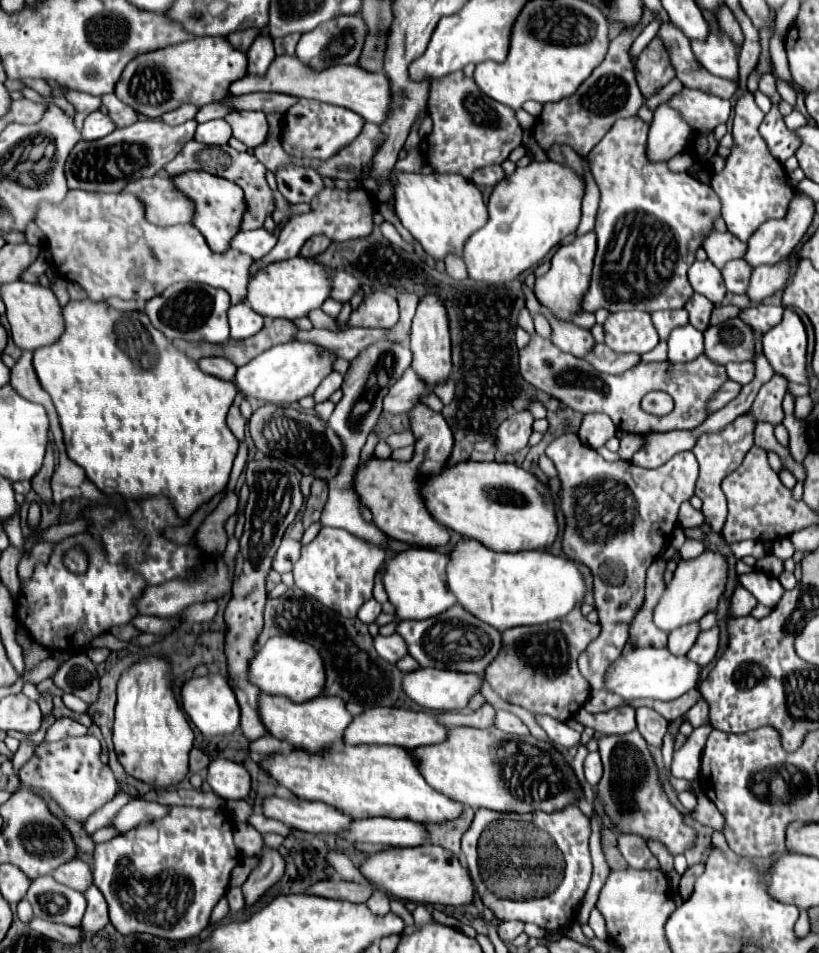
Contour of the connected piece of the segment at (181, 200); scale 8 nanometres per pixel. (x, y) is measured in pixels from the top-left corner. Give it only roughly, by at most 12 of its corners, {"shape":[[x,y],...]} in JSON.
{"shape":[[165,174],[139,178],[123,192],[139,196],[149,222],[191,224],[195,202]]}

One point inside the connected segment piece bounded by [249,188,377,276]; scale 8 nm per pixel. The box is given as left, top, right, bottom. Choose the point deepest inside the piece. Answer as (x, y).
(341, 215)

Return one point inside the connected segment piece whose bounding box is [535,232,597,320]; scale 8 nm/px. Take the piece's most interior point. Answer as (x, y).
(559, 290)

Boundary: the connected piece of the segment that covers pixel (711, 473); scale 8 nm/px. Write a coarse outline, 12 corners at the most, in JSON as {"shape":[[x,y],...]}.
{"shape":[[743,414],[703,434],[695,496],[705,524],[721,534],[727,502],[721,480],[753,446],[755,420]]}

